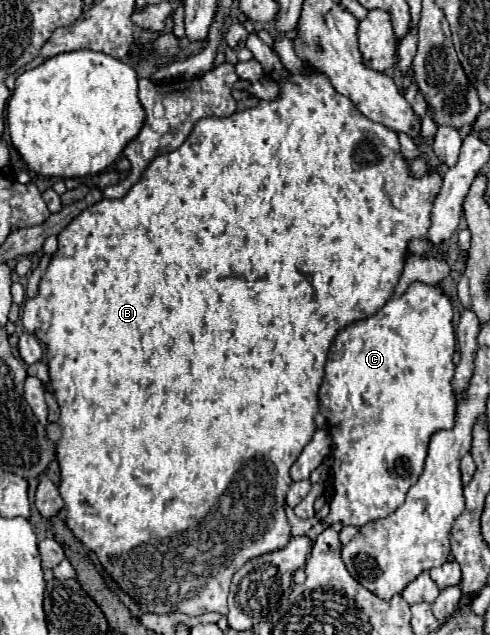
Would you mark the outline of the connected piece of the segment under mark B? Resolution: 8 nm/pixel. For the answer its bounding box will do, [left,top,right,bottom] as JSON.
[22,68,442,616]

